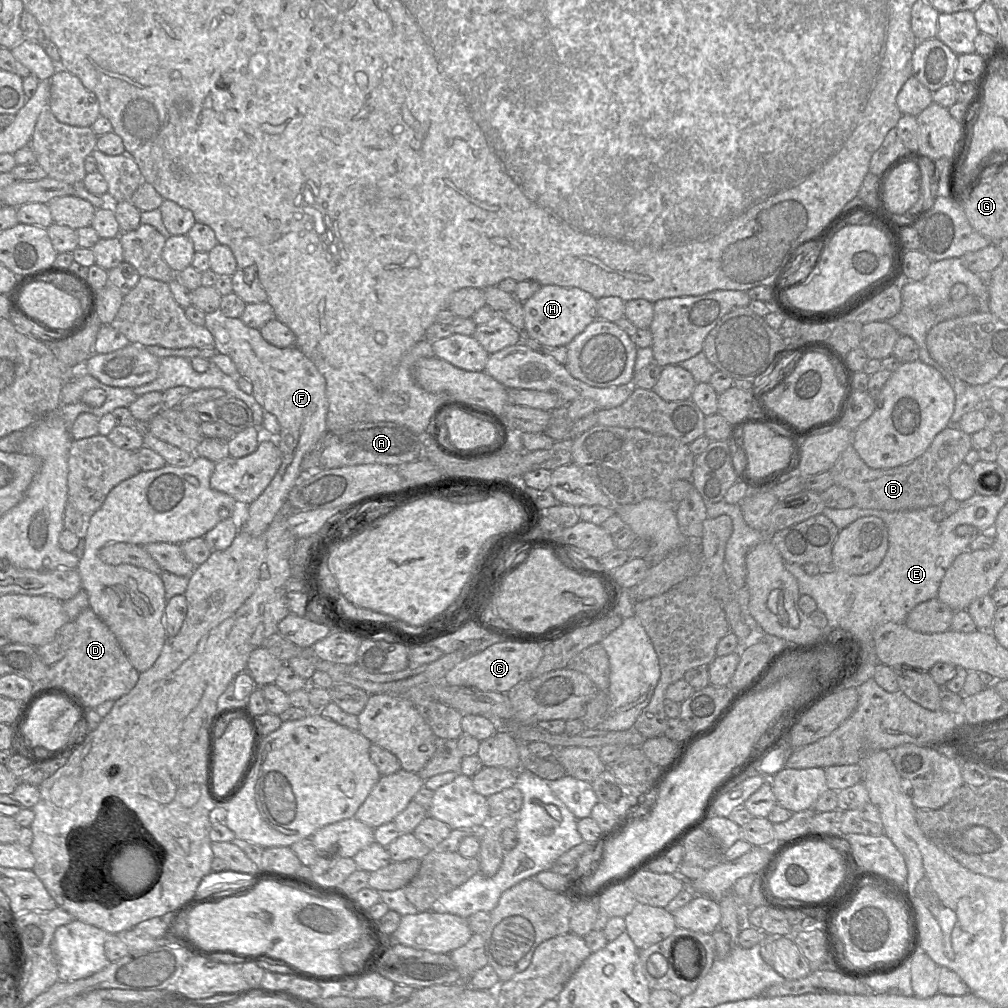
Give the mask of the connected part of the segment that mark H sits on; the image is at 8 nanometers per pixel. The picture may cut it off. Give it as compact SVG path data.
M541 285L529 299L523 303L525 330L529 336L543 346L567 346L577 335L597 319L597 299L586 291L576 287Z

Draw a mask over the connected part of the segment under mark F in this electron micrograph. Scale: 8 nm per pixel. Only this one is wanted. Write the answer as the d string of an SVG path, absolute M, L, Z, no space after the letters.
M220 309L206 313L205 327L214 338L214 347L217 353L228 356L237 368L238 376L248 379L252 386L252 395L262 406L264 412L276 416L281 431L275 441L282 453L282 463L277 473L263 491L263 493L247 507L241 507L240 530L251 536L259 536L264 533L275 516L286 506L290 491L298 483L302 476L302 461L321 441L327 432L326 417L328 412L328 399L326 395L326 381L315 364L303 354L297 347L279 348L268 343L259 329L245 325L240 318L225 316Z

